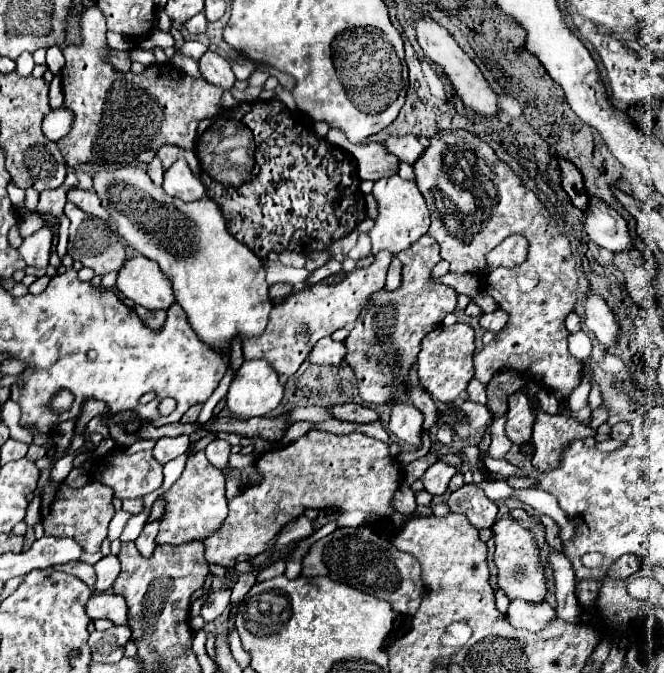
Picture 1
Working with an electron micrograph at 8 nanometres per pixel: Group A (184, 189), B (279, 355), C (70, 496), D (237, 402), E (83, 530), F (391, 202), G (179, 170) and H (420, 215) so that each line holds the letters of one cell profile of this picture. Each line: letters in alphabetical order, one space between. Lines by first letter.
A G
B
C E
D
F H

